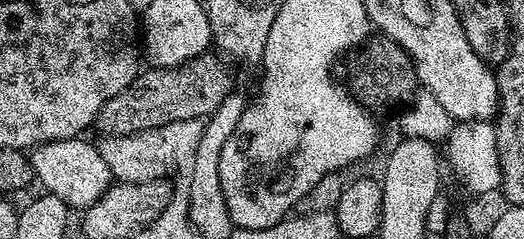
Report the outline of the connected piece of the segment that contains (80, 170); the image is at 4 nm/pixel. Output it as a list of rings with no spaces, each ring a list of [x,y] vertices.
[[[77,136],[66,140],[54,140],[44,142],[31,151],[32,172],[37,183],[44,185],[43,189],[49,194],[54,194],[68,203],[69,207],[87,208],[95,204],[102,195],[113,185],[112,170],[106,164],[106,160],[100,155],[99,145],[94,141],[87,142],[87,137]]]

